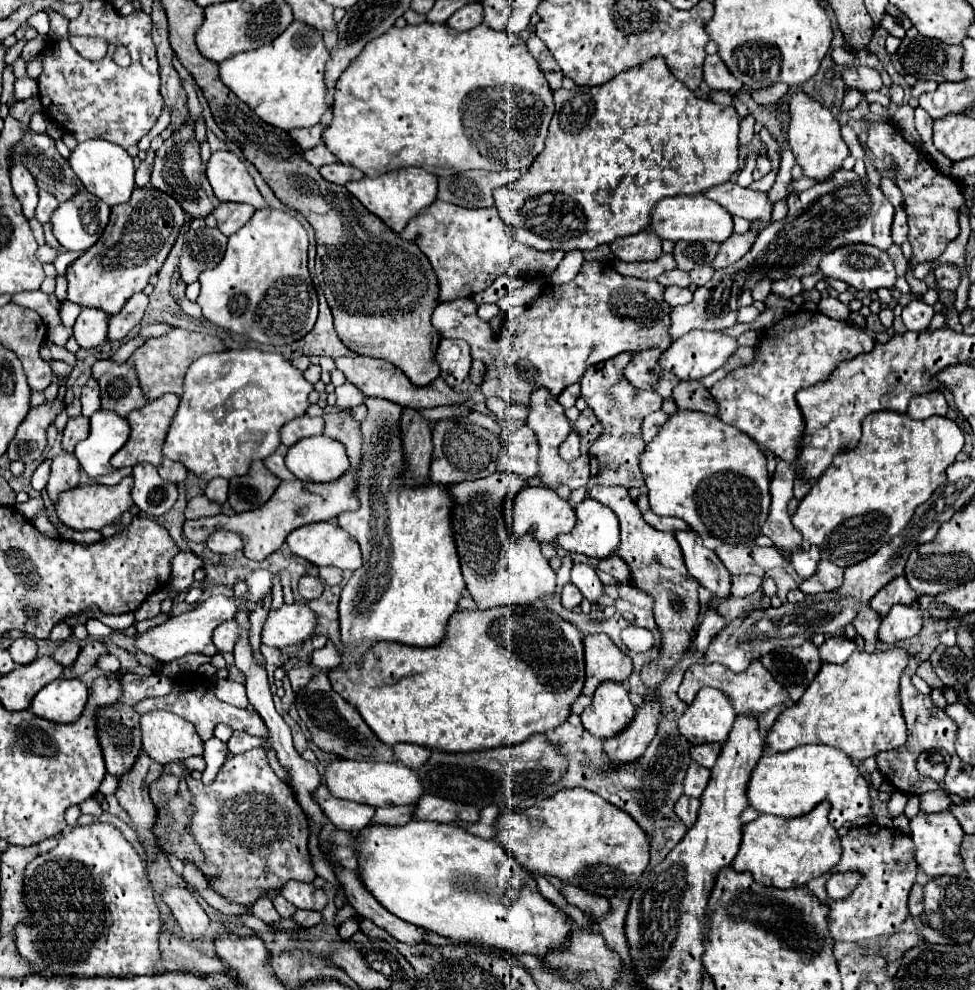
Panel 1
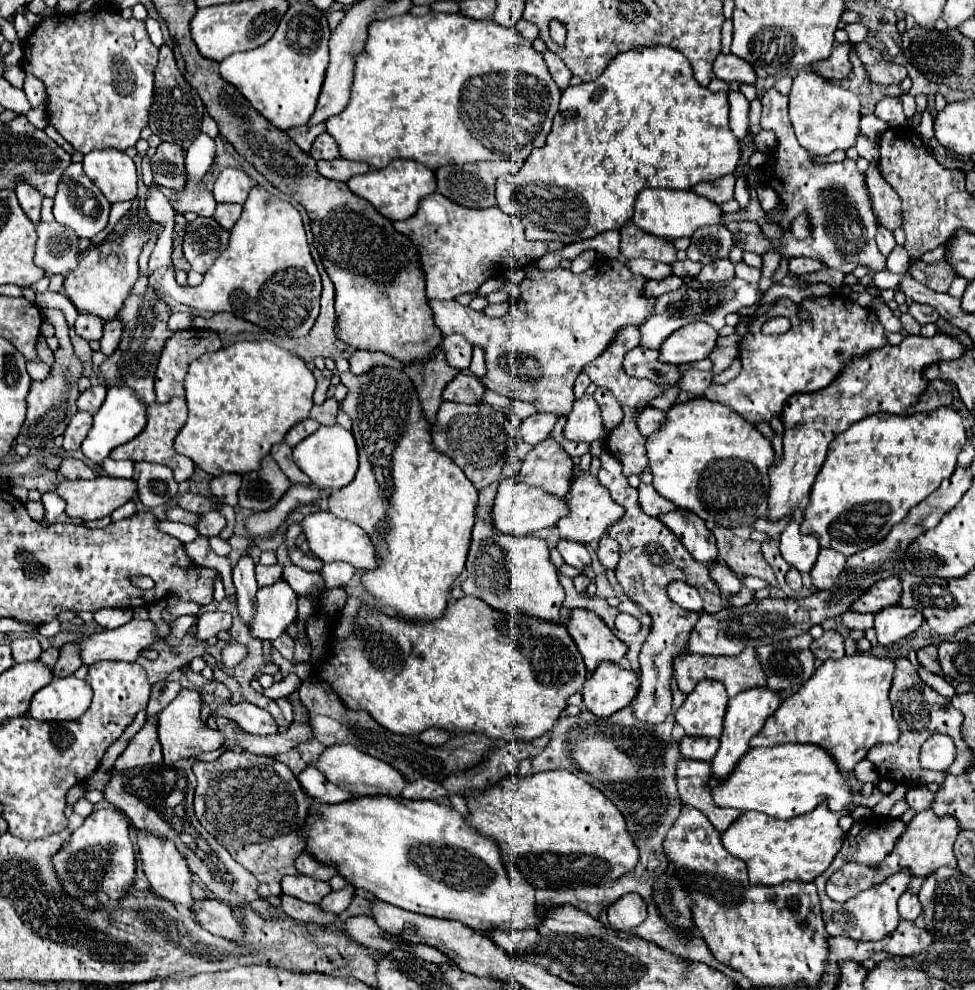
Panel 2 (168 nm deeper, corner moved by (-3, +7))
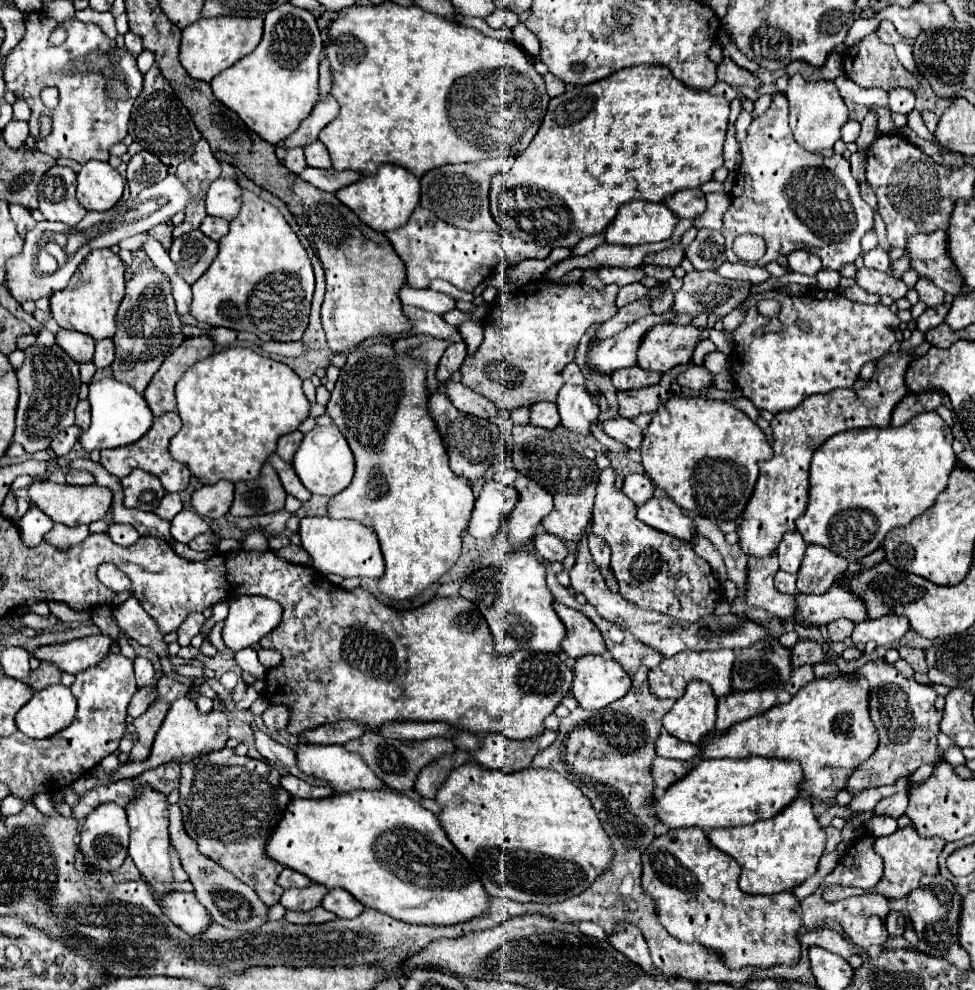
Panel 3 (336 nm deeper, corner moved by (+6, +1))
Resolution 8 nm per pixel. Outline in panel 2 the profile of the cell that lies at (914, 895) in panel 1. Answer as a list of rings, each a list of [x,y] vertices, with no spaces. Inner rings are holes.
[[[905,892],[899,900],[899,914],[903,920],[909,920],[909,922],[915,922],[917,916],[921,914],[921,902],[915,894],[911,892]]]

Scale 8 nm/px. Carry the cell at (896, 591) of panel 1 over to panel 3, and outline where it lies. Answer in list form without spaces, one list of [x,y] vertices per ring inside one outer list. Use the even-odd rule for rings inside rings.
[[[832,586],[826,594],[820,596],[796,596],[796,618],[802,624],[808,626],[824,626],[838,618],[846,618],[852,622],[862,622],[868,618],[864,610],[864,602],[856,598],[850,590],[844,590],[840,586]]]

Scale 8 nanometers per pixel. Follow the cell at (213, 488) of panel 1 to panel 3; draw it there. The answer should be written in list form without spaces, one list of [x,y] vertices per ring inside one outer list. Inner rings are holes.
[[[220,480],[212,486],[202,486],[200,490],[196,490],[192,496],[192,506],[204,518],[216,520],[230,510],[232,498],[234,498],[234,484],[228,480]]]

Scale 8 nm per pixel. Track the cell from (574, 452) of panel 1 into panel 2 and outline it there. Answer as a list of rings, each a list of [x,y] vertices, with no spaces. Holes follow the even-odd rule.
[[[581,396],[575,400],[573,410],[567,416],[565,424],[565,438],[573,442],[593,442],[599,440],[603,448],[607,446],[607,428],[603,426],[601,408],[593,396]]]

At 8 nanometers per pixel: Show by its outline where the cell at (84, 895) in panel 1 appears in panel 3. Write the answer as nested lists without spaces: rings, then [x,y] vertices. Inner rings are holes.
[[[100,804],[96,810],[92,810],[92,814],[86,816],[84,826],[80,830],[80,854],[84,858],[84,862],[90,868],[96,870],[104,870],[104,872],[114,872],[122,866],[126,854],[128,854],[128,820],[126,820],[126,810],[120,808],[118,804]]]

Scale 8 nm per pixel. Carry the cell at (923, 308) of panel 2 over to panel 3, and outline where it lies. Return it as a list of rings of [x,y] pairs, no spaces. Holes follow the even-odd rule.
[[[946,294],[946,298],[944,298],[942,304],[934,306],[934,308],[928,308],[928,310],[916,320],[916,328],[918,328],[920,332],[926,332],[926,330],[938,326],[940,322],[944,322],[944,318],[946,318],[946,314],[948,314],[948,310],[950,310],[950,304],[952,304],[952,296]]]

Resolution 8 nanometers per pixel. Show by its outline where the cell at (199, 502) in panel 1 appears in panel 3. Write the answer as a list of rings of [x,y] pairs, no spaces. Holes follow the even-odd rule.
[[[166,494],[164,500],[160,502],[160,506],[156,508],[156,514],[164,520],[172,520],[180,510],[182,510],[180,494]]]

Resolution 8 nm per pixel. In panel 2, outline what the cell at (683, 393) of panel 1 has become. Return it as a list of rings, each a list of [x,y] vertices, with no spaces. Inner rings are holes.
[[[689,368],[681,380],[681,390],[693,394],[693,396],[701,396],[709,384],[711,384],[711,378],[713,378],[713,372],[703,372],[703,370],[697,370],[697,368]]]

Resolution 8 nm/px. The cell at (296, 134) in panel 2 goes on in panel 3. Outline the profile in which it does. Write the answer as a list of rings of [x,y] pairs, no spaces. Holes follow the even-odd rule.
[[[276,144],[276,156],[278,160],[294,174],[300,174],[306,168],[306,160],[304,160],[304,148],[292,148],[288,150],[282,144]]]

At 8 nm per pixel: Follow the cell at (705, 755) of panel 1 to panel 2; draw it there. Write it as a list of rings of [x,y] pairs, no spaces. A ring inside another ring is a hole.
[[[683,736],[679,740],[679,752],[683,758],[689,760],[703,760],[709,762],[719,750],[719,740],[717,738],[693,738],[693,736]]]

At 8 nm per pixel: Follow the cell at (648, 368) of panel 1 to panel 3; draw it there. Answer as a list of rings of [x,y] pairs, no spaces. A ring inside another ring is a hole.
[[[628,366],[624,370],[616,370],[612,374],[616,390],[632,390],[632,388],[646,388],[660,382],[662,374],[652,370],[640,370],[640,366]]]

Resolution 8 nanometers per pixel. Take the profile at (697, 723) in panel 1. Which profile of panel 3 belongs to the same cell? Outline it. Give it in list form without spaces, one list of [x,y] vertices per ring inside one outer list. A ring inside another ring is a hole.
[[[690,682],[682,698],[662,718],[664,728],[678,740],[702,744],[714,730],[716,722],[716,696],[704,682]]]

